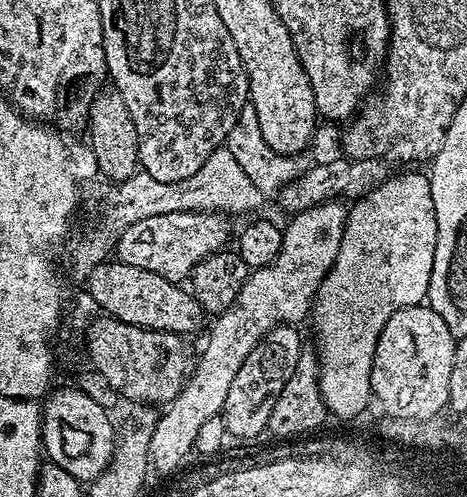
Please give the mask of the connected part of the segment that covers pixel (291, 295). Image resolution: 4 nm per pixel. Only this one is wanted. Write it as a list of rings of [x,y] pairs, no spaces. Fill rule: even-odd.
[[[329,200],[325,204],[296,213],[282,231],[281,249],[277,257],[267,266],[252,269],[249,277],[243,282],[243,290],[239,290],[239,298],[235,298],[228,310],[214,319],[217,321],[213,325],[208,325],[209,337],[205,340],[205,349],[198,360],[196,357],[195,367],[187,383],[181,387],[181,393],[162,411],[165,413],[152,427],[153,434],[149,439],[149,476],[152,479],[165,480],[168,476],[175,475],[188,462],[189,455],[194,455],[194,444],[199,430],[212,416],[222,415],[227,402],[227,390],[231,390],[231,382],[235,379],[235,374],[239,374],[239,366],[247,362],[247,354],[255,350],[259,341],[278,324],[297,326],[304,316],[306,319],[310,315],[319,286],[331,270],[335,254],[339,254],[339,242],[343,242],[346,215],[346,205],[341,205],[337,200]]]

